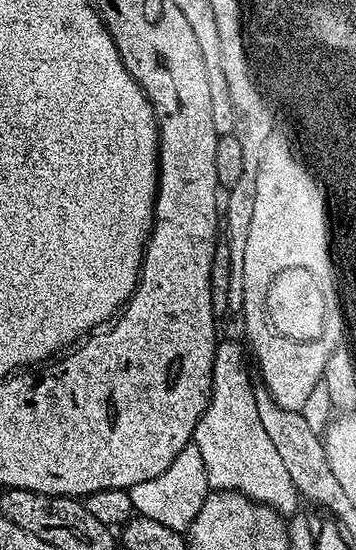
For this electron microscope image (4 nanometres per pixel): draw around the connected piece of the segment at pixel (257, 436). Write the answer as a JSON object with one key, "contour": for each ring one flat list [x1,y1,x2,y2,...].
{"contour":[[227,339,224,343,222,340,215,348,211,398,207,400,203,416,195,427,193,446,201,453,201,461,205,461,208,488,240,491,255,503,263,503,280,515,291,517,300,510,301,496,261,421,259,399,243,368,245,347,240,340,239,343,235,339]]}

